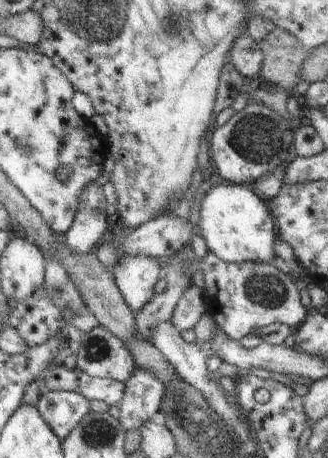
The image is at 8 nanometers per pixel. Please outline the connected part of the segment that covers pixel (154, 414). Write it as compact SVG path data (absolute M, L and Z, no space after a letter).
M135 366L124 384L125 395L118 405L121 410L118 420L126 431L138 429L149 419L159 418L159 405L165 391L162 381L151 370Z

